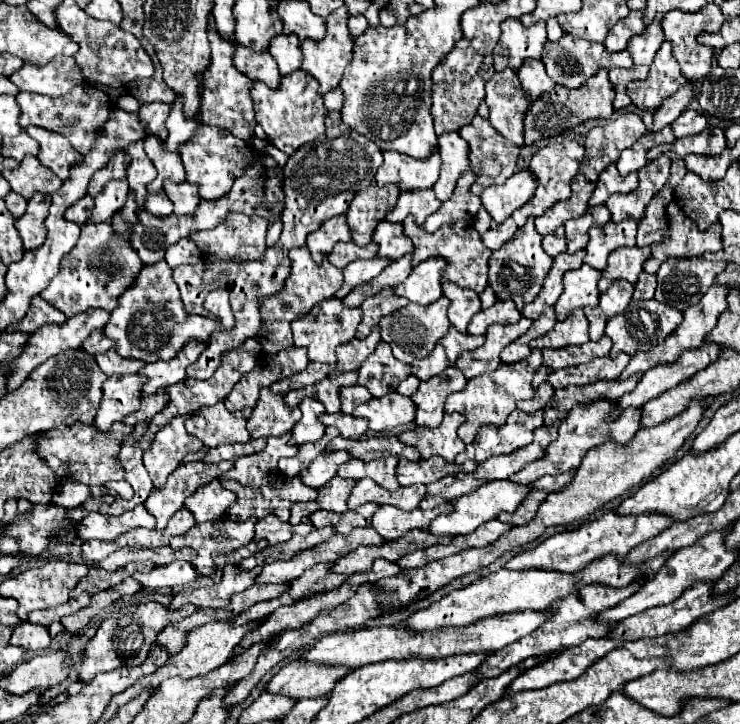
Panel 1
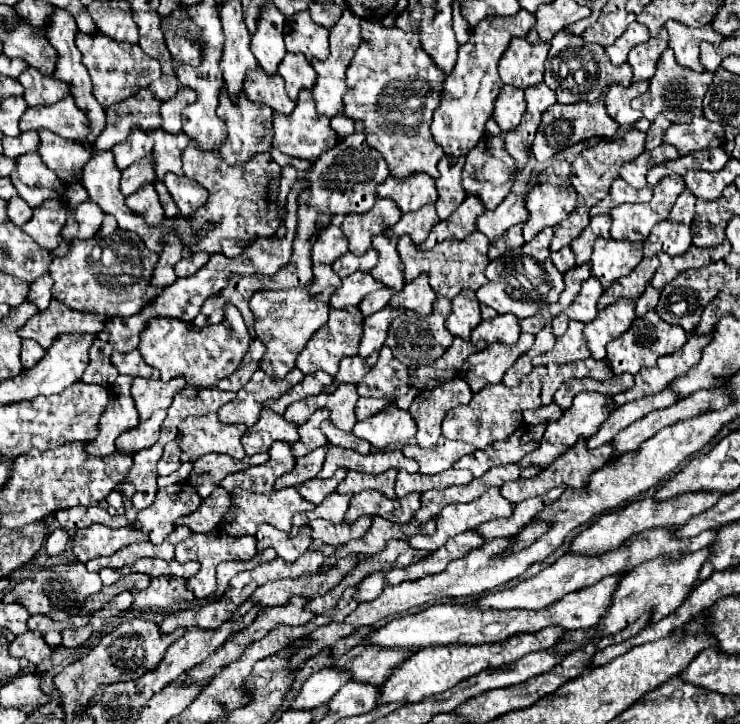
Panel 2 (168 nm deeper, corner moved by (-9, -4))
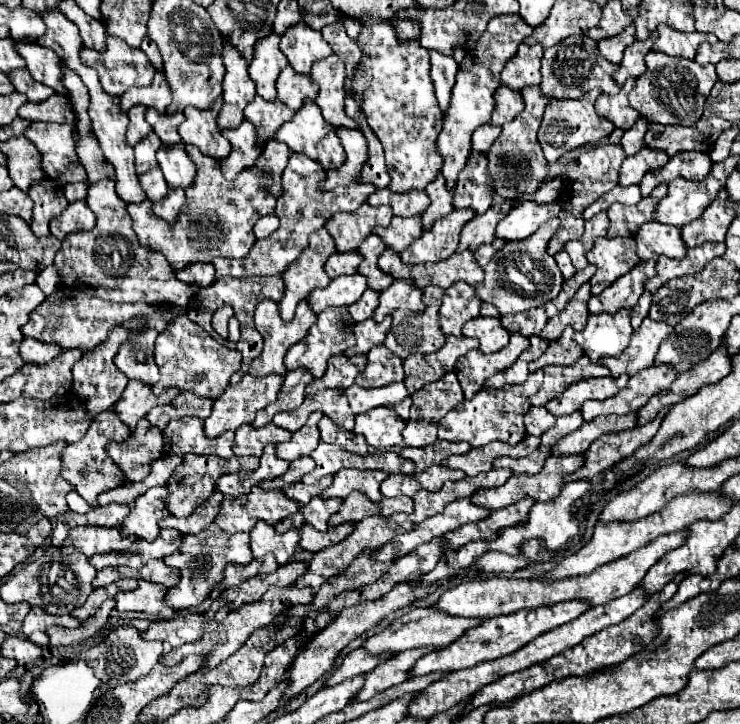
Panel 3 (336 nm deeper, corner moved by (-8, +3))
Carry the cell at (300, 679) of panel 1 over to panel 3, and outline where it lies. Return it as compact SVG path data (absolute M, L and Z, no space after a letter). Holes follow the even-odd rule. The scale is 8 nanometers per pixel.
M414 608L412 612L404 614L402 618L396 618L384 632L370 636L364 642L364 650L370 654L400 654L408 648L422 648L422 646L434 646L434 648L442 648L452 644L458 636L462 636L466 630L478 626L478 620L468 620L468 618L452 618L448 614L442 614L438 610L430 610L430 608Z

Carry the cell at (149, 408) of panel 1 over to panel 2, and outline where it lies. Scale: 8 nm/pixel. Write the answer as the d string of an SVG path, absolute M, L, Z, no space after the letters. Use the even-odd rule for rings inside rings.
M155 411L151 415L151 419L147 419L145 423L141 423L139 427L127 431L127 433L121 433L115 441L115 447L119 453L123 455L133 455L141 449L149 449L151 445L155 445L155 441L159 439L159 429L161 429L161 423L165 419L167 411Z

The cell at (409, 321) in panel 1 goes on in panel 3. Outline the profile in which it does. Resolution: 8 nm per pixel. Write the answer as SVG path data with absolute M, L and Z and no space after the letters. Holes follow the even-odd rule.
M426 286L422 296L426 310L422 314L412 314L400 324L394 324L386 334L384 346L390 348L402 360L410 354L438 352L444 346L446 338L438 326L442 294L444 290L440 286Z

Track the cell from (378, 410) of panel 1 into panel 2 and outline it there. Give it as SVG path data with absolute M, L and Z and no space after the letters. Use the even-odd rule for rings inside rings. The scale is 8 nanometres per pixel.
M391 405L387 411L377 413L375 417L357 421L353 435L363 441L369 441L371 447L383 451L393 445L407 445L415 441L415 421L407 411Z

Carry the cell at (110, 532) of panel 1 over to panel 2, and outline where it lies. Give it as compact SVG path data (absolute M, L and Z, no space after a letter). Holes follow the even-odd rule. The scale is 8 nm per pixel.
M91 525L87 529L77 529L69 533L71 537L71 551L81 563L87 563L93 557L111 555L131 543L147 541L147 533L139 533L133 525L111 529L105 525Z

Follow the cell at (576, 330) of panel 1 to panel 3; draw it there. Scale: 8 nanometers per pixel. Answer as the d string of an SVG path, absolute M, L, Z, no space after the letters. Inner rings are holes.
M566 328L562 336L554 342L550 342L548 350L534 362L530 362L530 372L536 372L544 366L550 364L560 364L560 366L570 366L582 356L582 348L574 342L574 328Z

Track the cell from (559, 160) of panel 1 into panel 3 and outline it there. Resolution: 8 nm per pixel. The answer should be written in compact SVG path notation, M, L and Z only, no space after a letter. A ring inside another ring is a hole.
M526 200L522 204L516 204L510 214L498 224L496 236L506 240L524 240L532 236L538 226L546 220L552 220L560 214L560 202L550 204L538 204L534 200Z

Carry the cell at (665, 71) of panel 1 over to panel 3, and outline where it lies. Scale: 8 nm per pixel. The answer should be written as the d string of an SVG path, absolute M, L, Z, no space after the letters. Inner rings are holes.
M654 50L646 54L646 66L648 70L636 80L636 86L630 92L630 106L636 108L648 122L694 126L694 122L702 118L704 100L716 80L716 68L712 64L700 66L694 60L674 58Z

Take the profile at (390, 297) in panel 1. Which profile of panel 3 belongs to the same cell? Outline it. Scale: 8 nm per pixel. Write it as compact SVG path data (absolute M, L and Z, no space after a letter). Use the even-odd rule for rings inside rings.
M368 318L364 322L358 322L354 326L356 346L346 350L346 354L348 356L352 356L352 354L366 354L370 348L382 344L384 338L386 338L386 332L390 330L390 324L392 324L392 318L386 318L384 322L374 322L372 318Z

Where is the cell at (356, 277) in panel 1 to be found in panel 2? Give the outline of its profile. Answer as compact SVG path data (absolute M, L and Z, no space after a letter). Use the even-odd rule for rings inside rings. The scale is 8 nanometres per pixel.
M353 273L343 279L339 289L335 289L335 293L329 299L329 305L333 309L345 309L349 305L357 307L365 295L369 295L371 291L377 291L381 287L383 285L379 285L379 281L375 281L375 279L371 279L369 273Z

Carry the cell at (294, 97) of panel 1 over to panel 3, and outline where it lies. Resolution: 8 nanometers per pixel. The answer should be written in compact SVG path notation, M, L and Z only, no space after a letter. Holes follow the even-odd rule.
M306 100L302 110L298 110L286 126L278 128L274 140L284 142L292 152L302 152L320 162L324 170L338 168L346 158L336 130L322 118L318 104L312 100Z

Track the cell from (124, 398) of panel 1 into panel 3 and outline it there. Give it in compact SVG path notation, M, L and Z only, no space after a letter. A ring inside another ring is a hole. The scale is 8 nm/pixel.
M114 406L110 410L104 410L102 414L98 414L98 418L92 422L90 430L86 432L86 436L76 442L76 444L68 444L62 452L62 460L64 460L64 470L62 476L76 488L76 492L90 504L96 508L96 496L104 490L110 488L118 488L120 480L122 480L122 470L118 470L118 466L114 466L114 462L110 462L110 456L106 454L106 444L110 440L126 440L130 436L130 428L122 426L122 420L118 418L118 414L114 414ZM80 470L88 470L86 476L80 476Z

